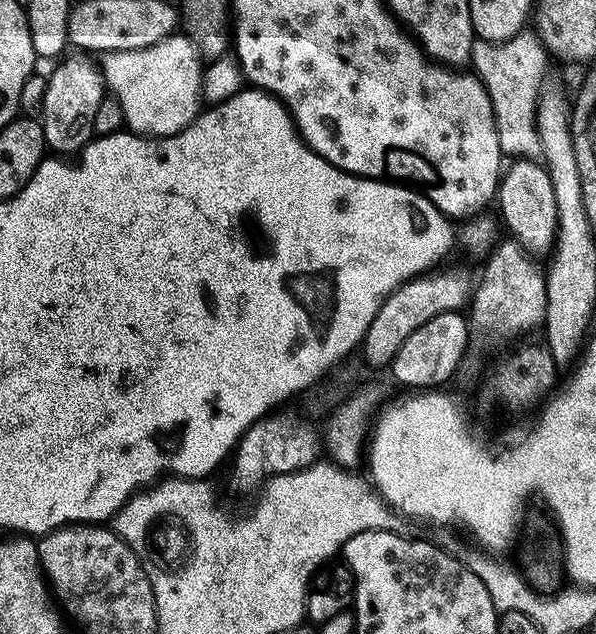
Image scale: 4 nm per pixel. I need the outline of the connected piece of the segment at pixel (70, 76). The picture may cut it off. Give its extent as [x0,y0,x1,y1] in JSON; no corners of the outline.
[40,53,106,157]

